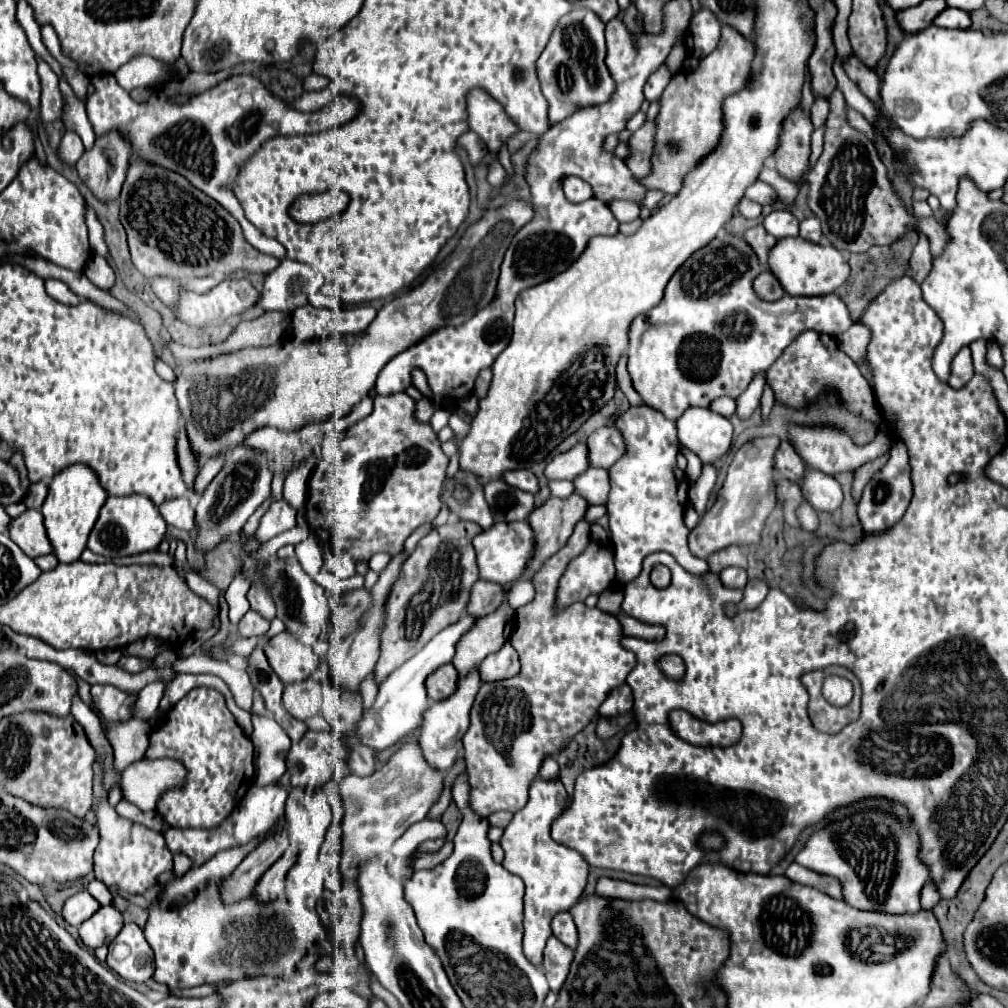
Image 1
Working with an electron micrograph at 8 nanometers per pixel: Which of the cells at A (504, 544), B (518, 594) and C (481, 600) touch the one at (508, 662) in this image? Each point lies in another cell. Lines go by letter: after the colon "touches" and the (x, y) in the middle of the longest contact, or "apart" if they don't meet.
A: apart
B: apart
C: apart

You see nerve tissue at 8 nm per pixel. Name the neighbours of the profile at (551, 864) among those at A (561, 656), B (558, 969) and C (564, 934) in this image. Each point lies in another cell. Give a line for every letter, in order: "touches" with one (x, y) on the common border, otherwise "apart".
A: touches (527, 796)
B: touches (543, 951)
C: touches (552, 919)

